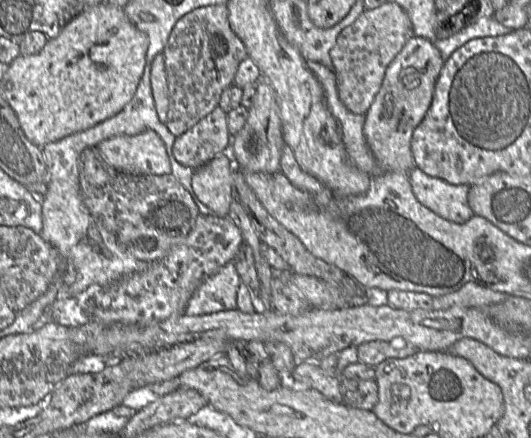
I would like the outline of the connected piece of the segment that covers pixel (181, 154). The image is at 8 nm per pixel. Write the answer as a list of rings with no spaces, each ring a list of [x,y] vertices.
[[[218,105],[193,127],[175,138],[172,151],[176,160],[183,166],[194,170],[208,163],[224,152],[229,152],[232,136],[227,126],[227,114]]]

